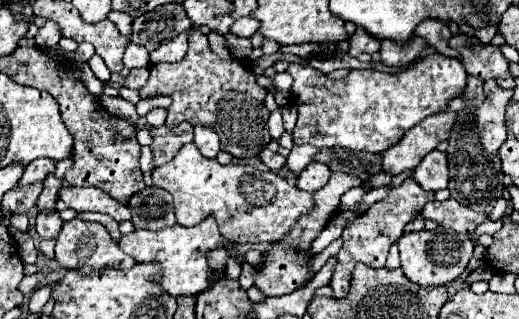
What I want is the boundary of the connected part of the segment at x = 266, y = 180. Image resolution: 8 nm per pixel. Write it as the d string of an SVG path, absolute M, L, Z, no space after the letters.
M194 142L182 146L168 164L154 168L152 180L154 186L172 194L178 224L194 226L208 214L214 214L222 236L232 242L276 242L286 236L300 214L312 208L310 192L300 192L278 174L242 164L222 166L218 160L204 158Z

